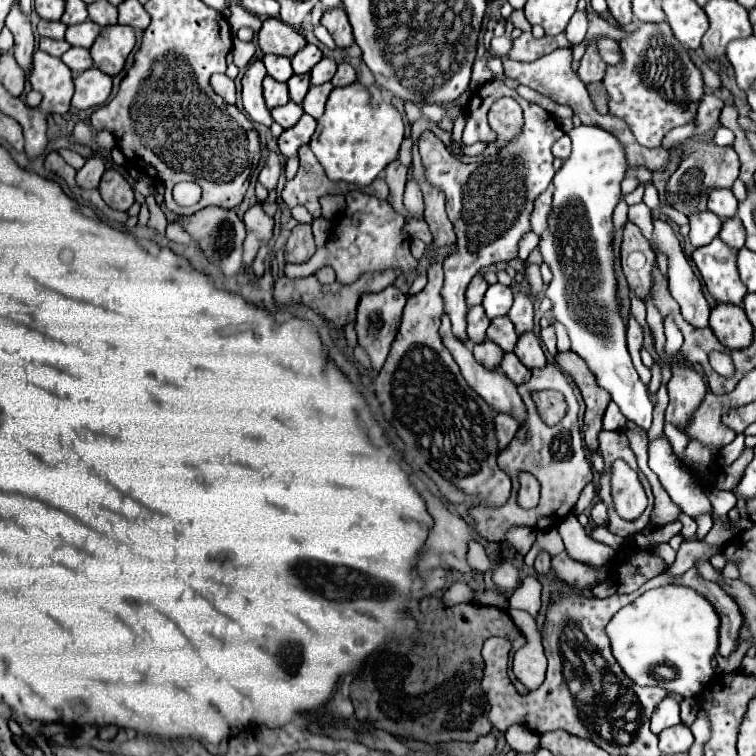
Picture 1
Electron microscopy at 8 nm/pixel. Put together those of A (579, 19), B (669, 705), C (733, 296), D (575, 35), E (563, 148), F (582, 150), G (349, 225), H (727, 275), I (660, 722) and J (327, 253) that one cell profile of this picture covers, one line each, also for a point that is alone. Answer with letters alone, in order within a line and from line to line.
A D
B I
C H
E
F
G J

